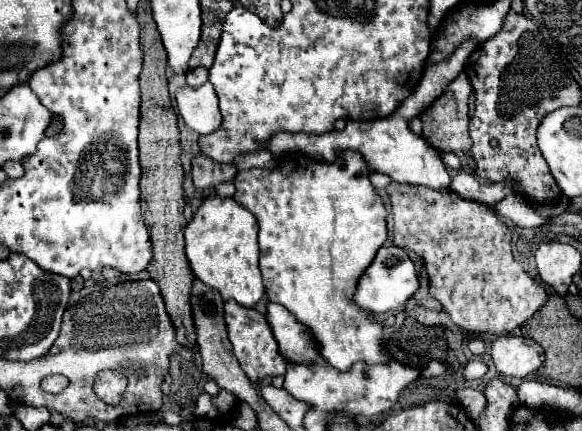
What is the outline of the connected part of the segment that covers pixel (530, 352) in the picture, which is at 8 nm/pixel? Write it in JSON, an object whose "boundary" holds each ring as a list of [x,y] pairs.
{"boundary":[[[500,336],[490,348],[496,370],[508,378],[526,378],[544,364],[544,350],[532,338]]]}

